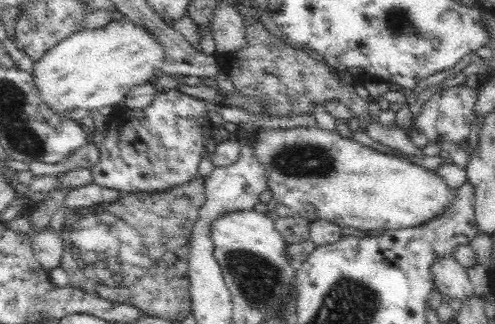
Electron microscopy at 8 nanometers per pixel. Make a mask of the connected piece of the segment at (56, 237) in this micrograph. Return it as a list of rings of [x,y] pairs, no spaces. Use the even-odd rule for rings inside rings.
[[[52,229],[30,232],[31,248],[37,261],[46,269],[51,271],[59,266],[61,254],[64,252],[64,245],[60,238],[61,233]]]

